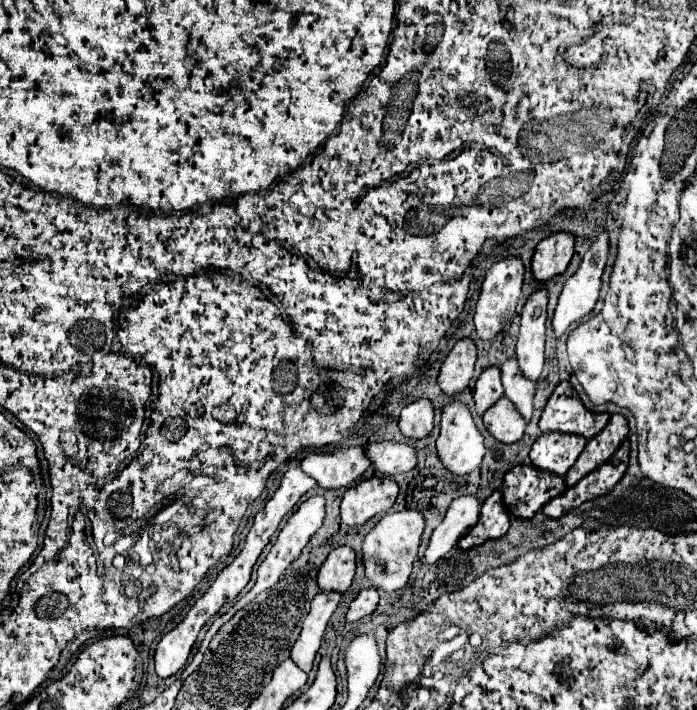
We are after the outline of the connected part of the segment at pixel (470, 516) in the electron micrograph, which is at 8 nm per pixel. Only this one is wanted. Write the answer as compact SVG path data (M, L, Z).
M461 496L453 500L443 522L433 530L429 546L425 550L425 564L433 566L463 538L479 520L479 502L475 496Z

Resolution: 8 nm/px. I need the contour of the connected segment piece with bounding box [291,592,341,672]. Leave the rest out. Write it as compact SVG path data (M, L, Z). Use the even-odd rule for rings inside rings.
M319 592L311 602L311 610L303 622L303 630L301 630L295 646L291 648L291 660L303 672L311 672L311 668L313 668L313 660L321 646L321 638L325 634L329 618L333 616L333 612L339 604L339 598L341 598L341 594L337 594L337 592Z

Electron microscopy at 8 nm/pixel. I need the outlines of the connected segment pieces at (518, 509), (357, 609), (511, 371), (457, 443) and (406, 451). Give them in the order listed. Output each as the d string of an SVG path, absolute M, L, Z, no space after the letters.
M519 464L505 474L503 500L509 512L521 518L535 516L551 498L561 496L567 490L565 478L549 474L531 464Z
M375 588L361 590L347 610L347 622L357 622L357 620L373 614L377 608L377 602L379 602L379 594Z
M515 358L503 362L503 366L501 366L501 382L503 382L505 396L515 404L517 412L525 418L525 422L529 422L531 414L533 414L535 384L521 376L521 370L517 368Z
M451 402L443 408L437 452L443 466L455 476L467 476L481 464L485 454L483 436L465 404Z
M375 442L365 446L365 456L381 474L393 476L415 468L417 454L405 442Z

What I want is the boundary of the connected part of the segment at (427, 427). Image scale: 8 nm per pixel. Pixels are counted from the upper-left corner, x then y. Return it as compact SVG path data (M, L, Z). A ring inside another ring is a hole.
M421 398L407 404L399 414L401 434L409 440L427 438L433 430L433 406L429 400Z

